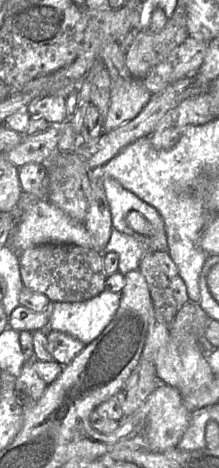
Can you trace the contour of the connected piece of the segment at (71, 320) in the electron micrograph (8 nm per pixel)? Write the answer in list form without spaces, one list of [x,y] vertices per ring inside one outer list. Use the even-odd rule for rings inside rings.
[[[105,289],[87,301],[54,302],[48,329],[68,333],[87,345],[110,323],[119,307],[120,300],[120,293],[109,292]]]

